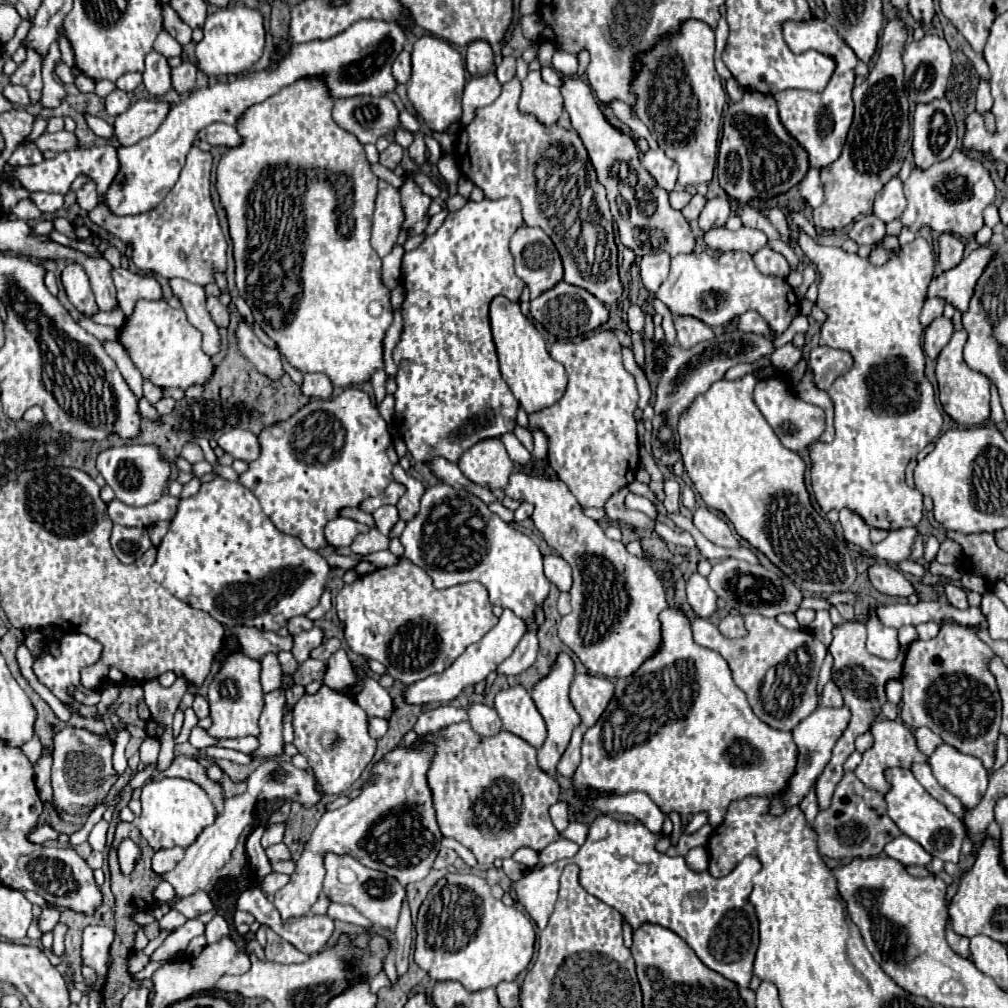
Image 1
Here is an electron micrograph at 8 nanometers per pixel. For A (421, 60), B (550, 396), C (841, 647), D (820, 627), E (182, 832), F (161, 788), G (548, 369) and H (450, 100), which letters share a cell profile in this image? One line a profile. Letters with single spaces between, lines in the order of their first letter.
A H
B G
C
D
E F

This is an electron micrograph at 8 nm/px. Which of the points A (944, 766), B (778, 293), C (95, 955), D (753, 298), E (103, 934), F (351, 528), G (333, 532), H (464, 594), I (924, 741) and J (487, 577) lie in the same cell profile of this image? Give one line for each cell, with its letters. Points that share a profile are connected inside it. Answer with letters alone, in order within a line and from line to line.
A
B D
C E
F G
H
I
J

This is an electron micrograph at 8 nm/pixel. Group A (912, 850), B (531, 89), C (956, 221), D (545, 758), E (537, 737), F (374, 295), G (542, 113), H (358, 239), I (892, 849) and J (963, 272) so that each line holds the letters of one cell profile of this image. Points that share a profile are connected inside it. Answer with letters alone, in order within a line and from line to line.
A I
B G
C
D
E
F H
J

